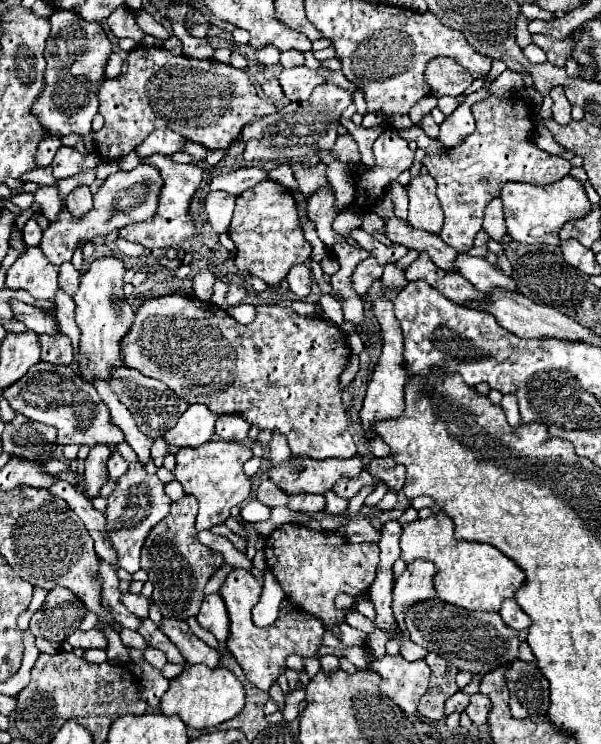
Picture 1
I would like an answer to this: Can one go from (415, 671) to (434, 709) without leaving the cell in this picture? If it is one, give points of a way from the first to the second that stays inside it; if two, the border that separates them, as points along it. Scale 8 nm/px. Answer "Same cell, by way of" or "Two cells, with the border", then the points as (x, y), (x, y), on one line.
Two cells, with the border (417, 714), (420, 698), (426, 693), (426, 690), (428, 689), (429, 679), (431, 676), (430, 666), (428, 666), (428, 663), (424, 659)

